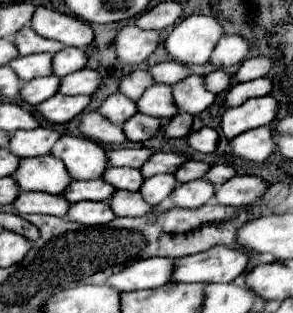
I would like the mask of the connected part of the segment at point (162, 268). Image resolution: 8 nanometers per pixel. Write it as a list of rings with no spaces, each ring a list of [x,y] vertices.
[[[140,259],[108,279],[110,287],[118,291],[138,291],[138,289],[156,289],[172,281],[174,259]]]

